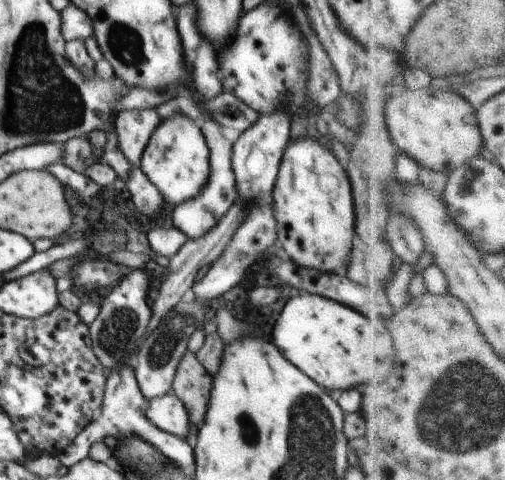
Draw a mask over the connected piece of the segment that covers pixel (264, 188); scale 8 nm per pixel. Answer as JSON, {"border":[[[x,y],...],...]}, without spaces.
{"border":[[[282,111],[272,115],[262,115],[258,125],[252,125],[248,131],[240,135],[232,151],[232,171],[236,175],[236,187],[240,197],[250,201],[250,215],[242,223],[224,248],[220,259],[210,263],[208,272],[200,281],[194,283],[191,291],[204,302],[216,299],[230,291],[235,285],[240,285],[246,269],[272,245],[276,243],[276,219],[272,215],[272,187],[278,175],[278,167],[288,145],[290,137],[290,117]]]}

